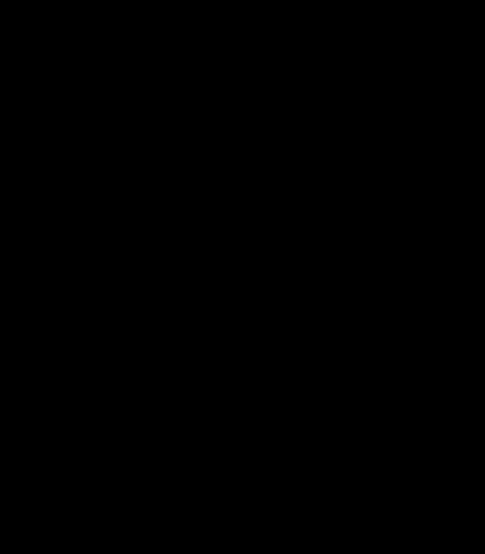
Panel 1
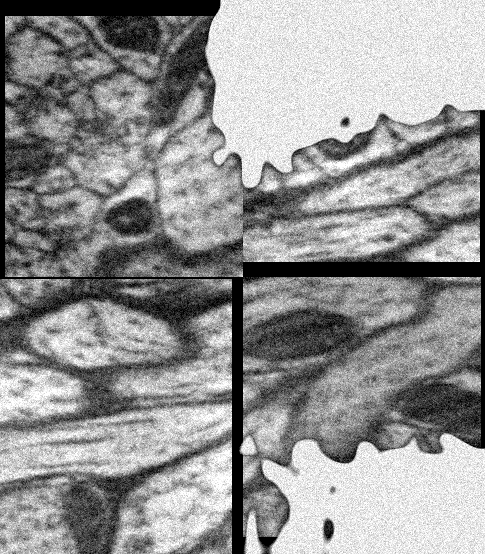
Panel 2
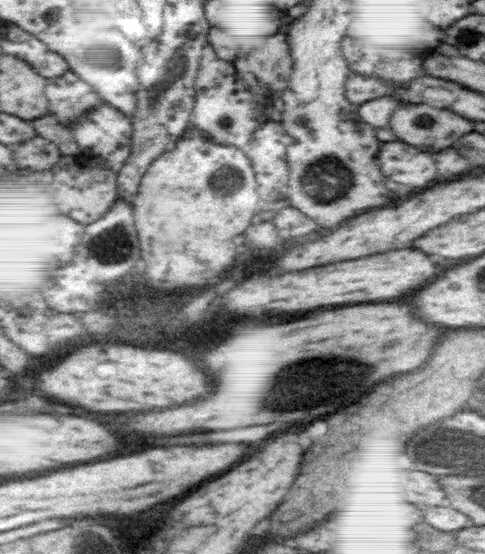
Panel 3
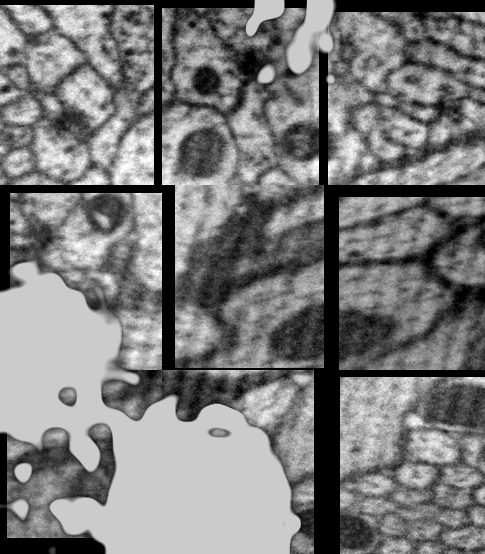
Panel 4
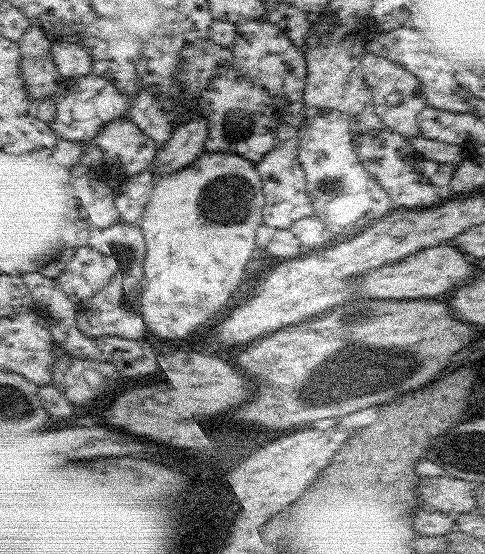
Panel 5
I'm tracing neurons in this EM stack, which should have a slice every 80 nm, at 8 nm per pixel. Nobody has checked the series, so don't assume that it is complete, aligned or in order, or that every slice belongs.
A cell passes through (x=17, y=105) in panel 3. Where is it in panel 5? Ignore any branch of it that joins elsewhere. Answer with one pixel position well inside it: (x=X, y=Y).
(x=40, y=74)

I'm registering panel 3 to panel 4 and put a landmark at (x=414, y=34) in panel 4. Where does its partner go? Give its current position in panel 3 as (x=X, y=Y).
(x=427, y=74)

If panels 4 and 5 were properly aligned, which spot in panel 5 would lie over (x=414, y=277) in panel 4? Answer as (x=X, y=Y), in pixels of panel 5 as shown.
(x=421, y=317)

